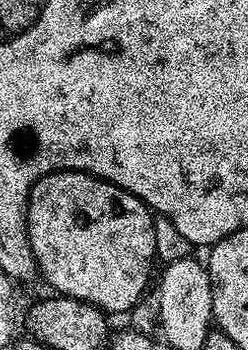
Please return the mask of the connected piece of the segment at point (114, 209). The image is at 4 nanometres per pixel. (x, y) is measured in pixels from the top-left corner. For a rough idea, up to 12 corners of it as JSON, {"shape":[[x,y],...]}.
{"shape":[[47,173],[27,242],[56,294],[127,313],[155,265],[137,195]]}

